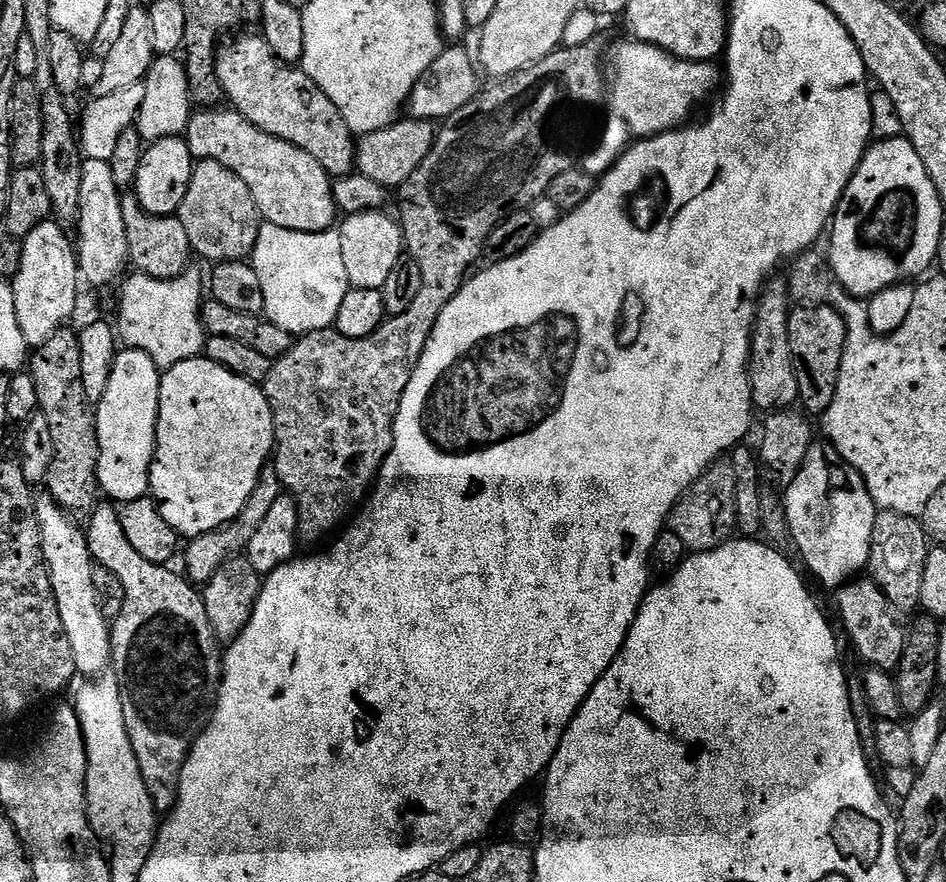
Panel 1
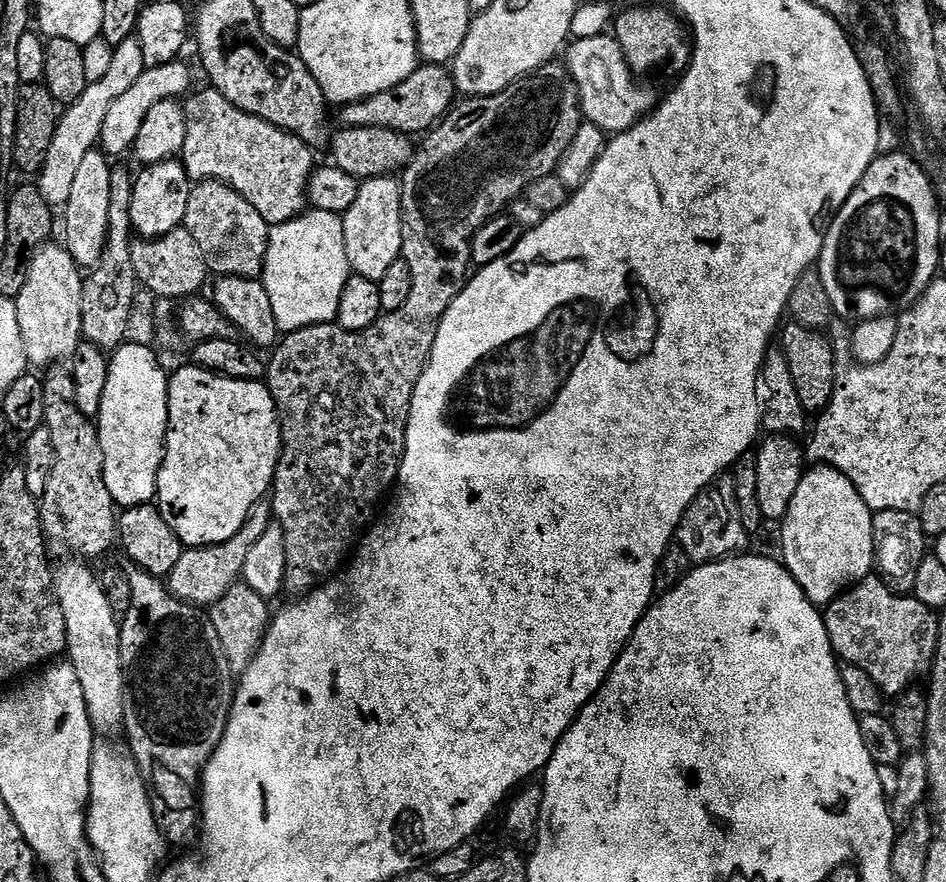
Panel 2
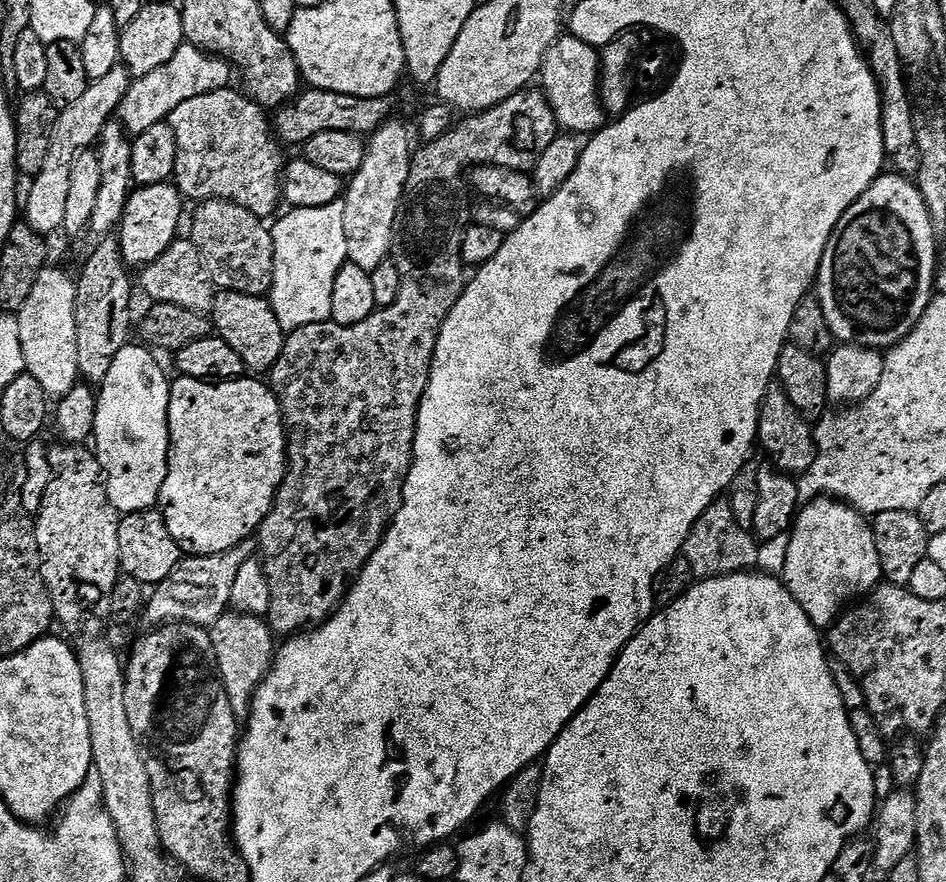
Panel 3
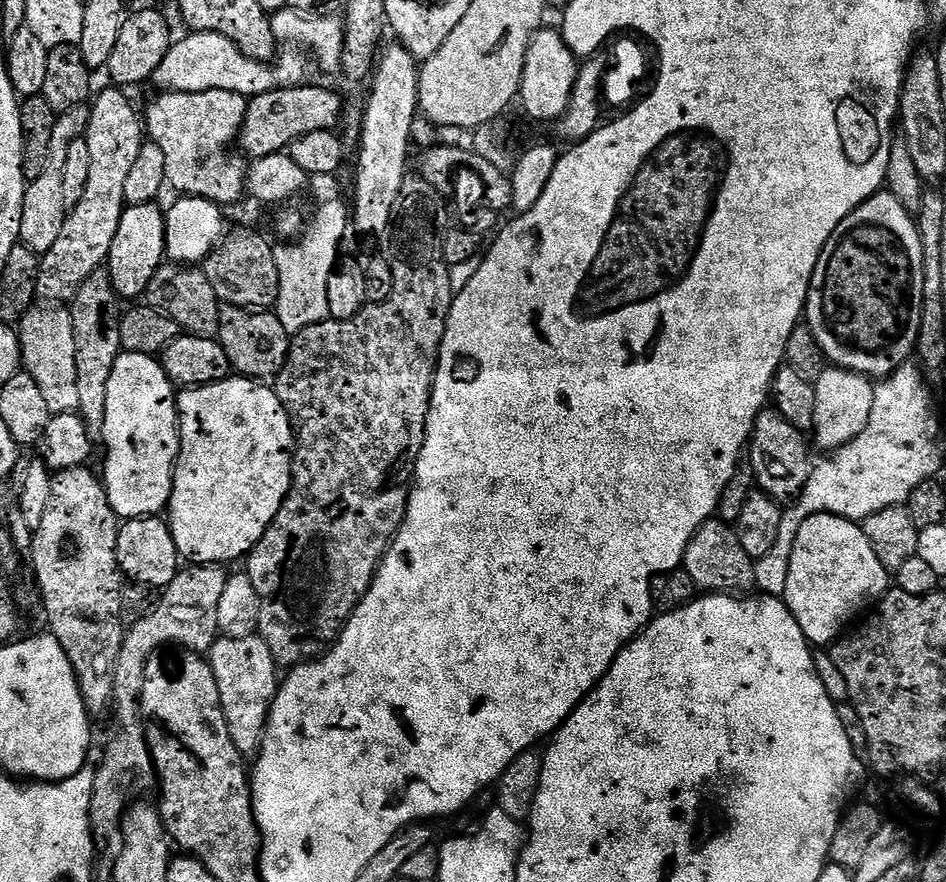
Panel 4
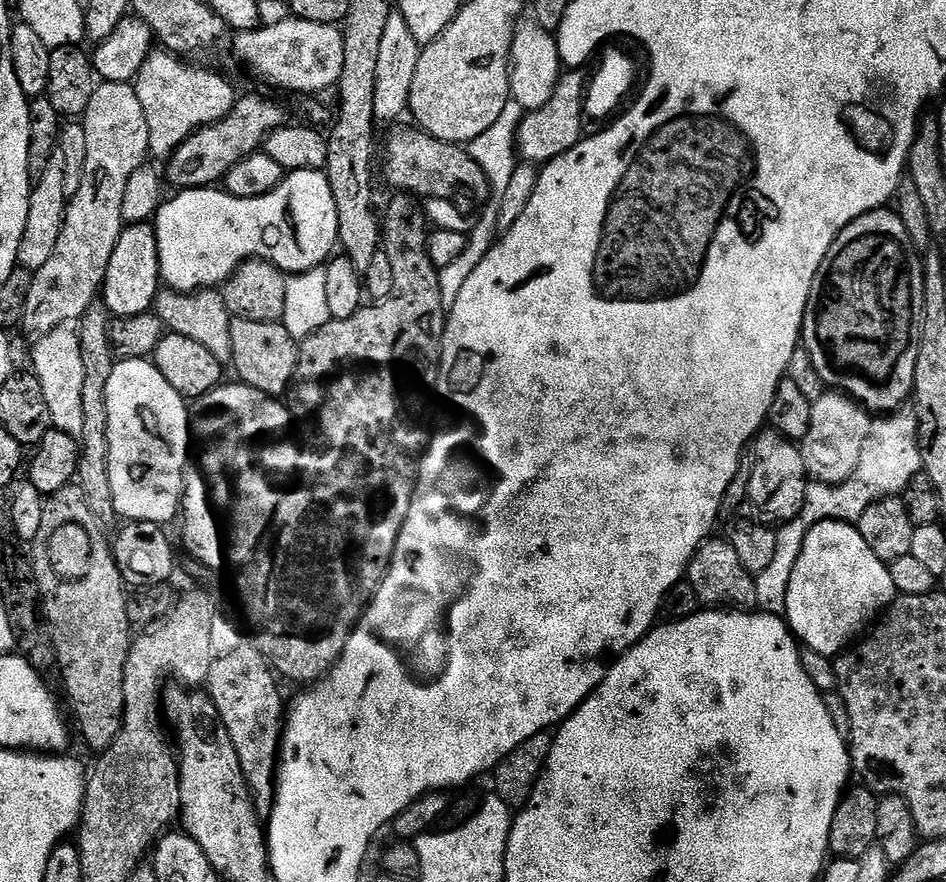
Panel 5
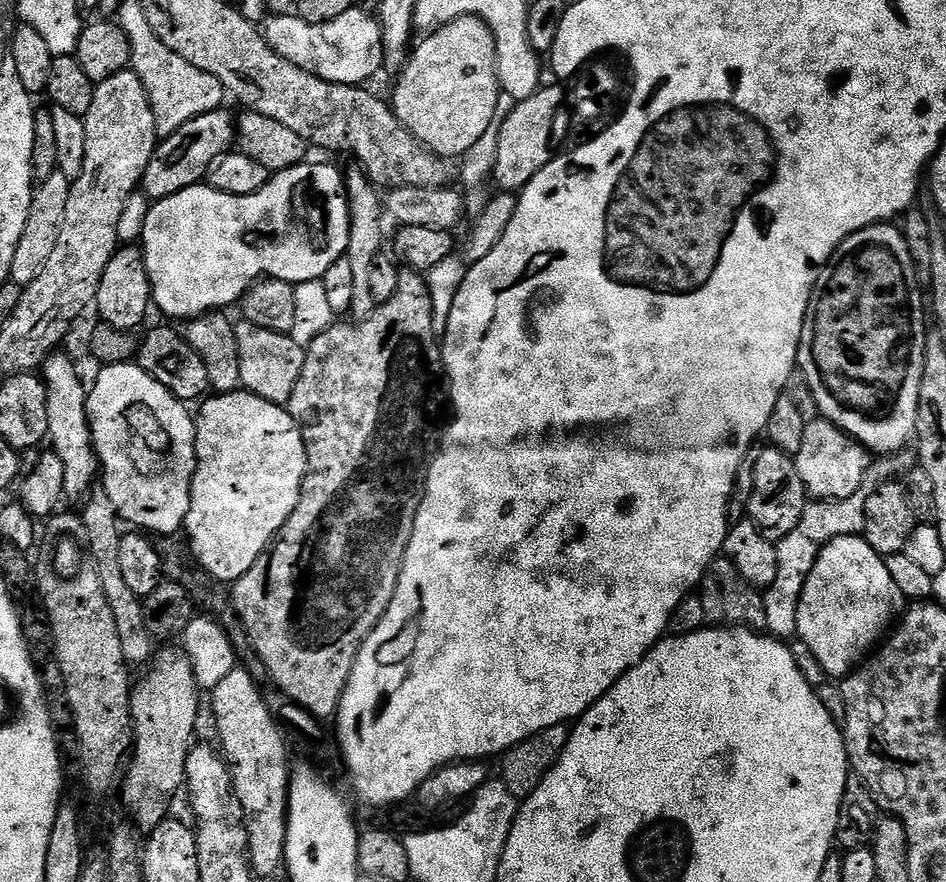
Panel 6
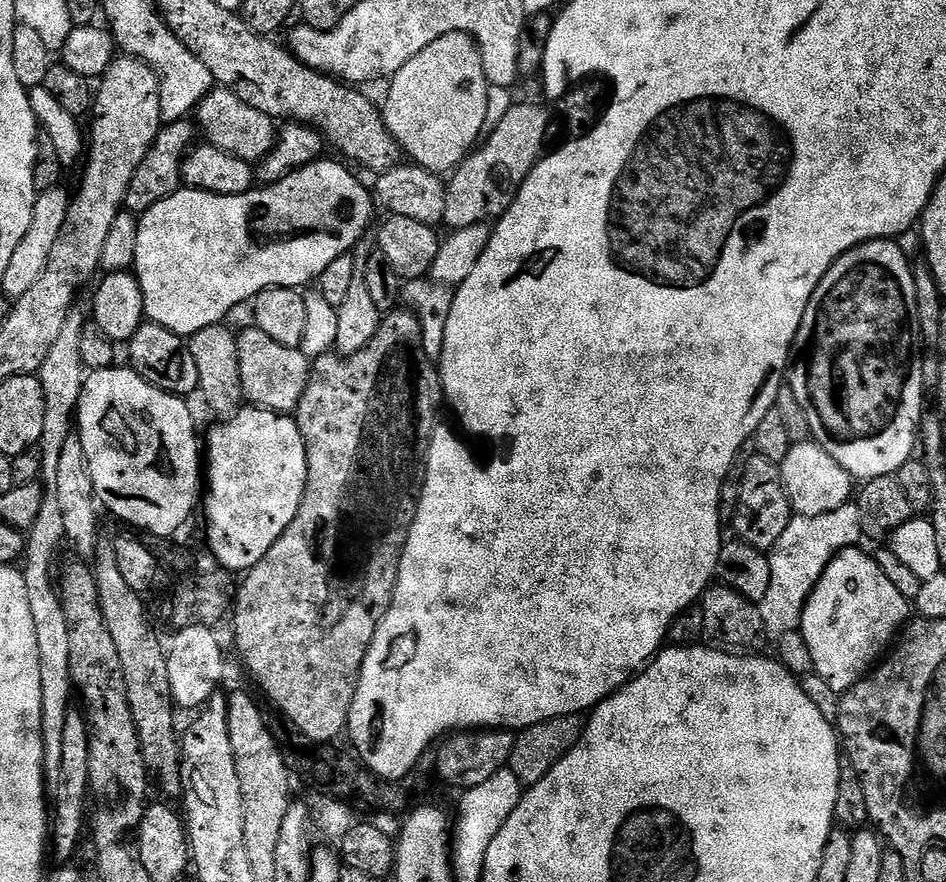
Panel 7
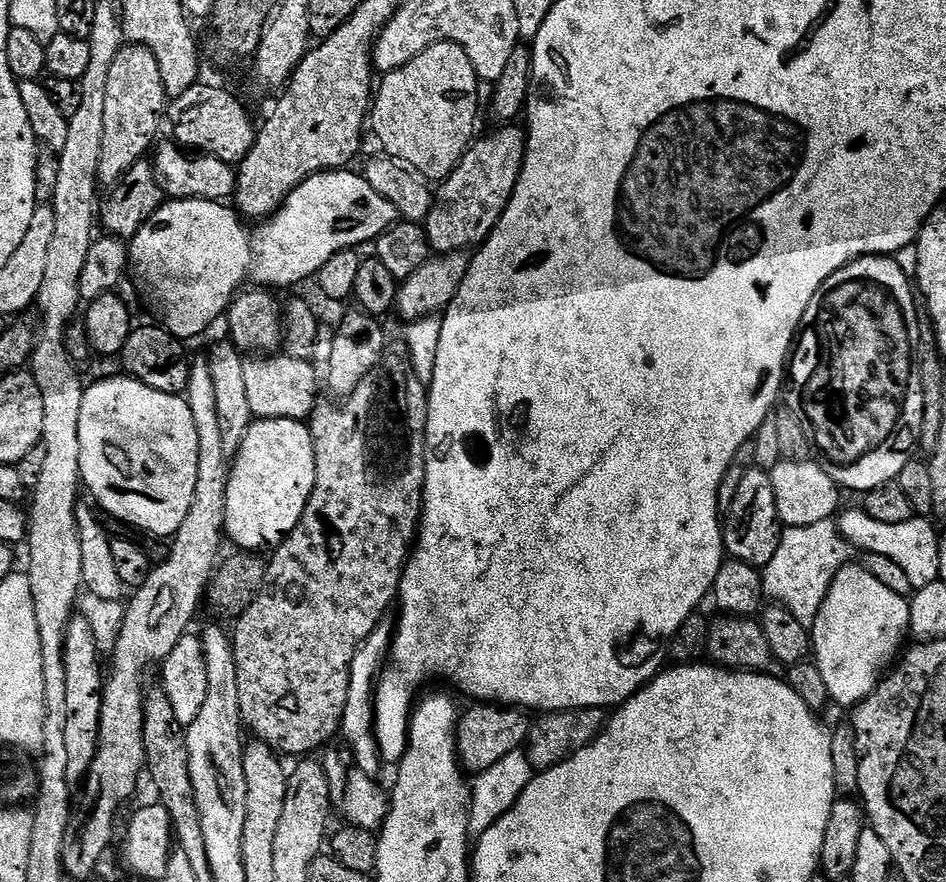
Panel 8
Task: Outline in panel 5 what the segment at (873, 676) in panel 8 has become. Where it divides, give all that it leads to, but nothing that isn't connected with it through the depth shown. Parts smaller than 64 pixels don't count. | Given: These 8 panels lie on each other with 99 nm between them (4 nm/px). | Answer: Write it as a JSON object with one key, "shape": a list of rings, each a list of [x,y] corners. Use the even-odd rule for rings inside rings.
{"shape":[[[823,520],[806,534],[794,574],[790,574],[783,615],[803,647],[835,658],[892,605],[897,595],[888,565],[866,546],[859,527],[842,520]]]}

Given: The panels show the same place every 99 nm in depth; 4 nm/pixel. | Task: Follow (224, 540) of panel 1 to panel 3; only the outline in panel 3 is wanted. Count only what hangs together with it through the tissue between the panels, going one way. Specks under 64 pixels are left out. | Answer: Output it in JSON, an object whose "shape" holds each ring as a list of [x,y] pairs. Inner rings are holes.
{"shape":[[[249,538],[222,554],[189,555],[181,559],[180,565],[172,571],[170,578],[151,589],[142,613],[143,619],[148,619],[152,623],[149,625],[152,626],[163,626],[173,622],[211,626],[218,617],[229,611],[234,594],[234,581],[242,562],[253,559],[257,552],[257,541]]]}

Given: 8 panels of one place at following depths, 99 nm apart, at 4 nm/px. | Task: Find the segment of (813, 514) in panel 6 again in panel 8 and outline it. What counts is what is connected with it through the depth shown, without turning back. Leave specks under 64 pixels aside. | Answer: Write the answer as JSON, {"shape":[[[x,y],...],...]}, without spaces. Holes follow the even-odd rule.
{"shape":[[[835,519],[813,522],[811,526],[784,528],[780,534],[778,551],[762,570],[764,595],[779,607],[790,610],[798,622],[810,626],[822,602],[826,602],[830,582],[834,582],[840,568],[850,563],[852,555],[854,549],[840,532]]]}

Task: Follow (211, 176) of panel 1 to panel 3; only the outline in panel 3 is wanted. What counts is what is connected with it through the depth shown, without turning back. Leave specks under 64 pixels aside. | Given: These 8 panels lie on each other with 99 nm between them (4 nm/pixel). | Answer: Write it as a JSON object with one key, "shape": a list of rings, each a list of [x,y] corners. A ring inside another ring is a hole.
{"shape":[[[205,200],[197,203],[195,208],[196,213],[192,216],[190,239],[194,246],[198,246],[207,271],[211,272],[217,285],[229,292],[267,297],[274,278],[274,242],[269,225],[250,210],[246,210],[229,200]]]}

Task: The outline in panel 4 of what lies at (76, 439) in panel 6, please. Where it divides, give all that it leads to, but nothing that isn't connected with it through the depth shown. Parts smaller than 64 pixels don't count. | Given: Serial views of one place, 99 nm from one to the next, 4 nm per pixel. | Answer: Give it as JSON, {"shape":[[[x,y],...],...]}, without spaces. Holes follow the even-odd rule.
{"shape":[[[33,306],[20,321],[18,331],[23,371],[28,372],[30,378],[34,378],[34,382],[38,382],[46,406],[50,406],[54,414],[77,411],[80,406],[78,362],[76,361],[71,311],[64,306]]]}

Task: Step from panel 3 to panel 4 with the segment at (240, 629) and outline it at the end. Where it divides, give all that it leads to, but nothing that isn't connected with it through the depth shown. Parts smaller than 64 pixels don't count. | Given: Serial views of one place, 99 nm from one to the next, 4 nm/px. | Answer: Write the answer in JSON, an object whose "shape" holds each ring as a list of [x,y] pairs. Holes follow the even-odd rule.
{"shape":[[[258,634],[244,638],[220,636],[212,643],[206,659],[214,670],[214,682],[218,682],[222,714],[226,714],[230,738],[245,758],[255,757],[264,740],[264,728],[268,725],[278,687],[278,665],[270,646],[266,646]]]}

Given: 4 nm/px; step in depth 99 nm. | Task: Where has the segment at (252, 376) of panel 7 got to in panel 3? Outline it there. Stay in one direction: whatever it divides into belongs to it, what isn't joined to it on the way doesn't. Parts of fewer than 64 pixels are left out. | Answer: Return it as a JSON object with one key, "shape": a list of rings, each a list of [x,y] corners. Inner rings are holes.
{"shape":[[[220,290],[214,298],[210,319],[215,335],[221,336],[237,351],[238,358],[242,358],[245,369],[249,373],[271,373],[272,367],[278,362],[278,354],[282,354],[286,335],[284,327],[280,325],[274,314],[271,299],[254,294]]]}

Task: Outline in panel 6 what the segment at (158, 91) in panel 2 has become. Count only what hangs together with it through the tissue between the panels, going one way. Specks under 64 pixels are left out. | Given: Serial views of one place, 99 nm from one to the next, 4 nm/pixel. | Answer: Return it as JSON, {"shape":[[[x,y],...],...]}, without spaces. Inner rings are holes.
{"shape":[[[351,8],[346,14],[338,14],[338,18],[321,24],[311,24],[295,14],[276,14],[263,25],[264,39],[286,62],[326,82],[360,86],[376,71],[379,73],[384,62],[379,19],[362,8]]]}

